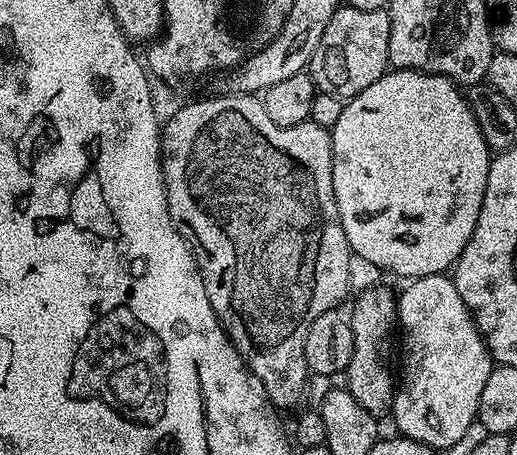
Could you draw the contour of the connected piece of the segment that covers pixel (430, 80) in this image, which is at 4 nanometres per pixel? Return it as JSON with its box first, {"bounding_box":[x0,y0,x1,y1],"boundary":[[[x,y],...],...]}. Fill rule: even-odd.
{"bounding_box":[330,69,490,281],"boundary":[[[392,69],[345,102],[330,134],[334,197],[353,255],[374,261],[381,272],[405,275],[408,281],[445,274],[478,225],[490,162],[482,129],[470,113],[465,92],[444,75]]]}

